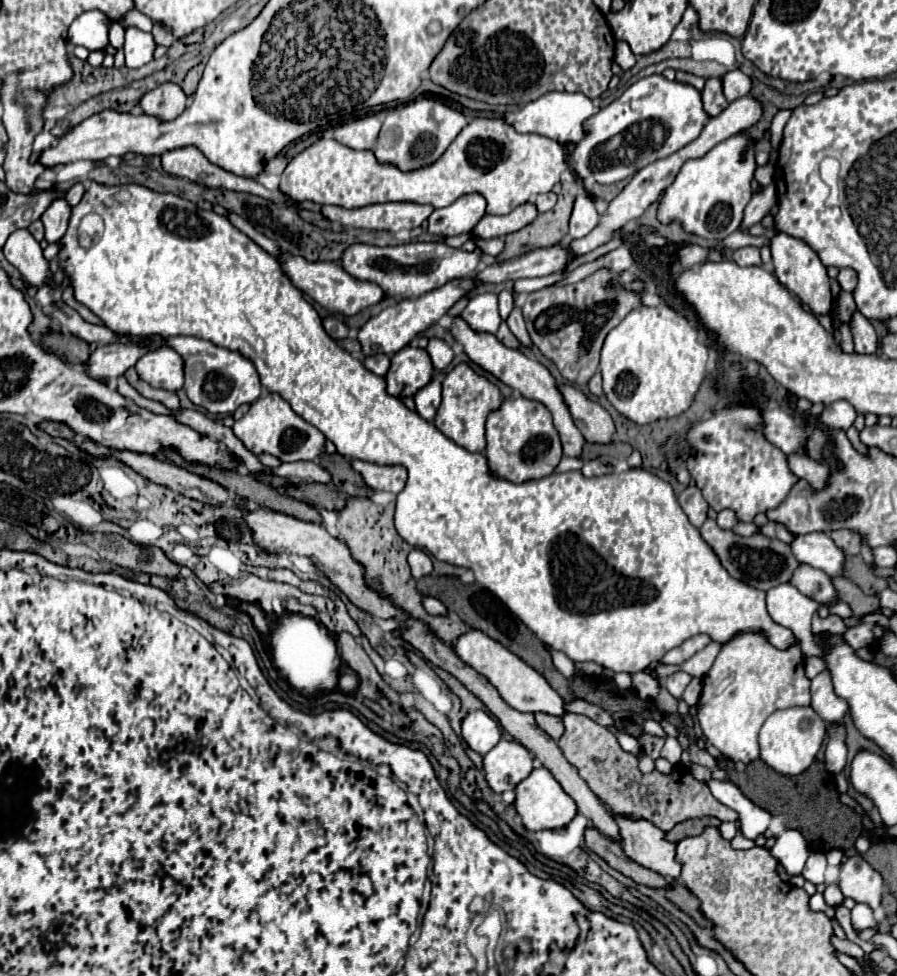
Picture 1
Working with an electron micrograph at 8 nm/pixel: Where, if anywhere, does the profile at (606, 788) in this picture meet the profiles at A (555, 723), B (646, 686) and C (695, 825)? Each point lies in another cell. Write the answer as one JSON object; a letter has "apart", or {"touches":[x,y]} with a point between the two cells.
{"A":{"touches":[564,728]},"B":"apart","C":{"touches":[692,818]}}

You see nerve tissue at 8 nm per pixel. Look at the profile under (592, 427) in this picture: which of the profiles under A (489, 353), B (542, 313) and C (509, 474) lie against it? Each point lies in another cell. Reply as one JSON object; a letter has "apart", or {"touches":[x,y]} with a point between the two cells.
{"A":{"touches":[571,415]},"B":{"touches":[571,384]},"C":"apart"}

